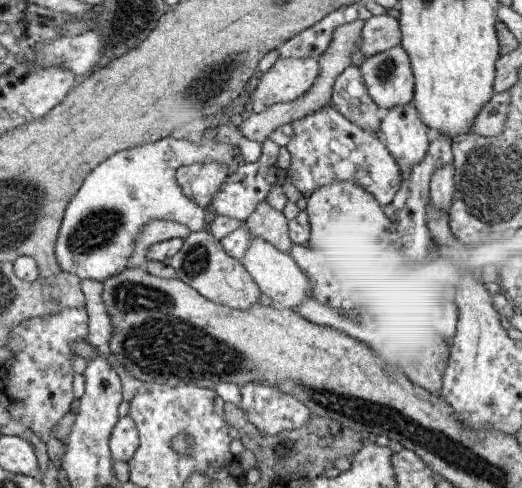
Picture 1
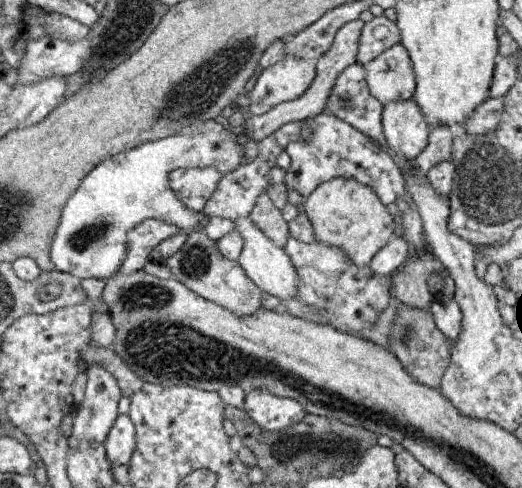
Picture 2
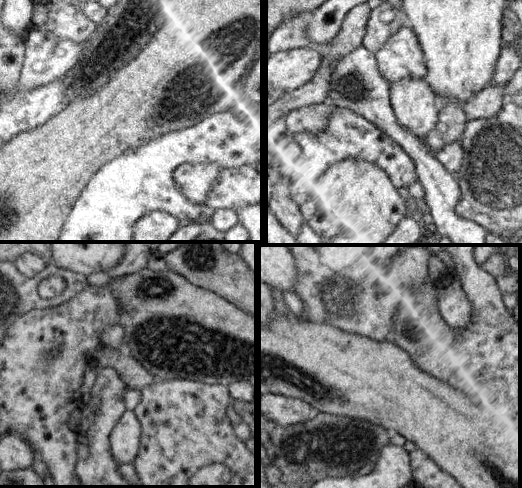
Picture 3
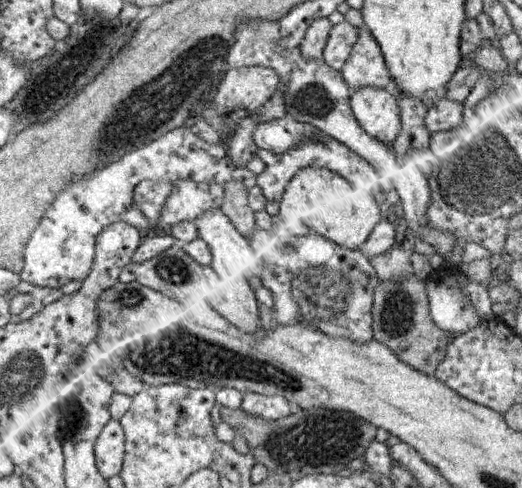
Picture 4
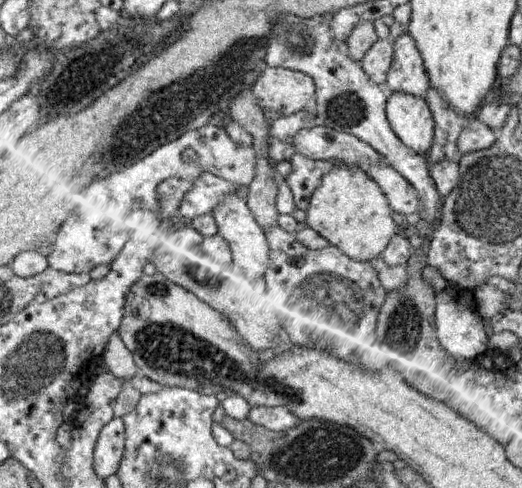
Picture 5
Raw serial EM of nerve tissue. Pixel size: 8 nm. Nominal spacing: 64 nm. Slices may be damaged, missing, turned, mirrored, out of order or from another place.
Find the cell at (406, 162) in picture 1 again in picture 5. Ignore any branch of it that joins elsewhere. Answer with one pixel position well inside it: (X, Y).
(410, 119)

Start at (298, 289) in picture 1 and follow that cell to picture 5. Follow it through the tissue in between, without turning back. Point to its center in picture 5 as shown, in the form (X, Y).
(237, 224)

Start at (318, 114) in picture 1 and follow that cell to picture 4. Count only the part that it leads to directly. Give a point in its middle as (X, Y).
(325, 152)

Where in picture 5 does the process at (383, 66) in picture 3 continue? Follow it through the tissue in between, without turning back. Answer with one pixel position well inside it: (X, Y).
(408, 75)

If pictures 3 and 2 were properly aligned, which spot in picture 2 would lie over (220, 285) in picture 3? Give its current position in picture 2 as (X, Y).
(215, 291)

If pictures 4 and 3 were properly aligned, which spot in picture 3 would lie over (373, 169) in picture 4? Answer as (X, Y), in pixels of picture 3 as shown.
(408, 153)

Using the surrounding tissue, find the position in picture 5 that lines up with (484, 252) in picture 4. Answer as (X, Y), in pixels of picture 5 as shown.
(495, 280)

